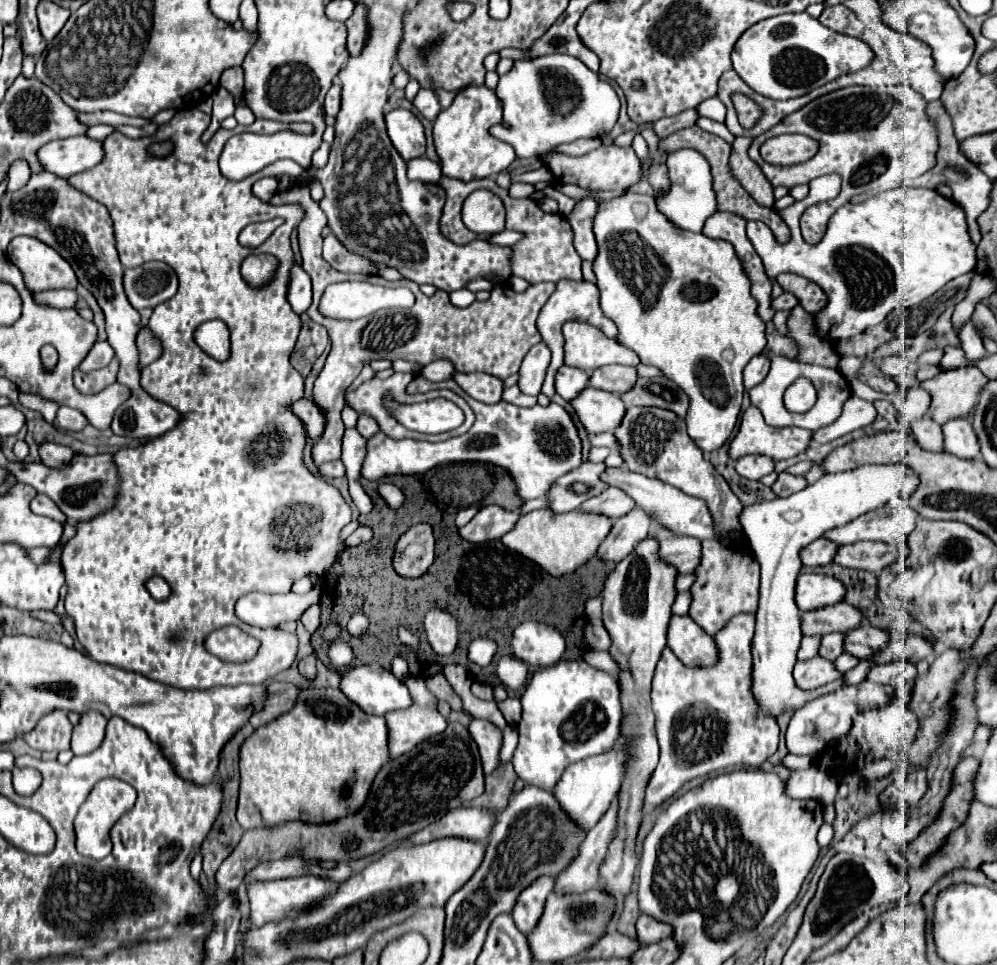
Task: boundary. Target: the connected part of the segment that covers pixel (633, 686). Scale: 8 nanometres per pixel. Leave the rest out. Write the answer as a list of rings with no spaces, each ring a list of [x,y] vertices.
[[[646,537],[644,541],[640,541],[640,545],[636,545],[636,549],[624,557],[624,561],[616,563],[614,571],[606,577],[604,581],[604,589],[602,589],[602,601],[604,601],[604,627],[608,629],[610,637],[612,637],[612,647],[610,653],[612,657],[616,657],[616,661],[620,661],[620,665],[628,665],[628,673],[620,673],[620,701],[622,701],[622,709],[624,709],[624,721],[622,721],[622,733],[626,735],[636,735],[636,743],[632,745],[632,753],[634,759],[628,765],[628,773],[624,777],[624,785],[620,787],[620,809],[618,809],[618,817],[620,817],[620,825],[622,829],[618,831],[616,839],[612,841],[612,849],[602,865],[602,881],[604,881],[604,889],[616,897],[626,897],[630,893],[632,881],[634,881],[634,873],[636,873],[636,865],[638,865],[638,857],[634,855],[634,841],[636,841],[636,833],[638,833],[638,825],[642,819],[642,799],[644,799],[644,785],[648,783],[648,777],[658,761],[658,745],[656,745],[656,737],[654,737],[654,713],[650,711],[650,683],[652,683],[652,673],[656,669],[656,663],[660,659],[662,649],[666,647],[666,629],[668,629],[668,621],[672,617],[672,603],[678,595],[676,591],[676,577],[678,577],[678,569],[666,561],[662,561],[662,557],[658,555],[658,539],[656,537]]]

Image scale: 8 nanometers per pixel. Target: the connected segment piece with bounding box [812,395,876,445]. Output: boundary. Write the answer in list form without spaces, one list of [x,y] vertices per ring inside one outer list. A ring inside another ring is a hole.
[[[852,395],[846,403],[844,403],[844,411],[842,415],[832,423],[826,425],[824,429],[818,429],[812,433],[812,441],[814,443],[830,443],[838,437],[844,437],[856,429],[862,429],[866,425],[870,425],[876,419],[876,409],[872,403]]]

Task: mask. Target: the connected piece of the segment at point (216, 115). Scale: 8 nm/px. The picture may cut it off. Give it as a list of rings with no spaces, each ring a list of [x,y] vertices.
[[[218,89],[216,93],[212,93],[212,99],[214,99],[214,113],[212,113],[212,123],[210,127],[204,131],[202,135],[202,141],[208,143],[210,137],[216,133],[216,129],[220,127],[222,119],[226,119],[228,115],[234,115],[234,99],[232,95],[226,91],[226,89]]]

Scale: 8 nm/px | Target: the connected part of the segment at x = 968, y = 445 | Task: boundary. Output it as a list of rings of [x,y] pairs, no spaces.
[[[966,417],[950,419],[942,425],[944,433],[944,449],[960,459],[976,459],[980,457],[980,445],[976,433]]]

